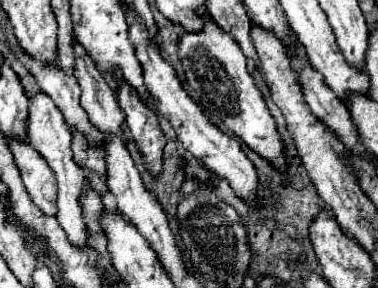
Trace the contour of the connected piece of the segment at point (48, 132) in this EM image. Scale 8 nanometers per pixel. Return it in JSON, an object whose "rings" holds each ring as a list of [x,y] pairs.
{"rings":[[[44,92],[36,94],[32,98],[30,116],[28,116],[28,144],[34,146],[34,150],[46,160],[46,164],[56,174],[56,182],[58,182],[58,216],[56,218],[58,218],[60,226],[64,228],[68,240],[74,246],[80,246],[82,250],[86,250],[88,232],[86,232],[86,224],[84,224],[84,218],[82,218],[80,204],[78,204],[78,196],[80,196],[82,182],[84,182],[84,172],[72,160],[72,148],[70,148],[72,138],[70,136],[72,134],[70,134],[68,126],[64,124],[62,112],[54,106],[52,98],[48,94],[44,94]]]}

